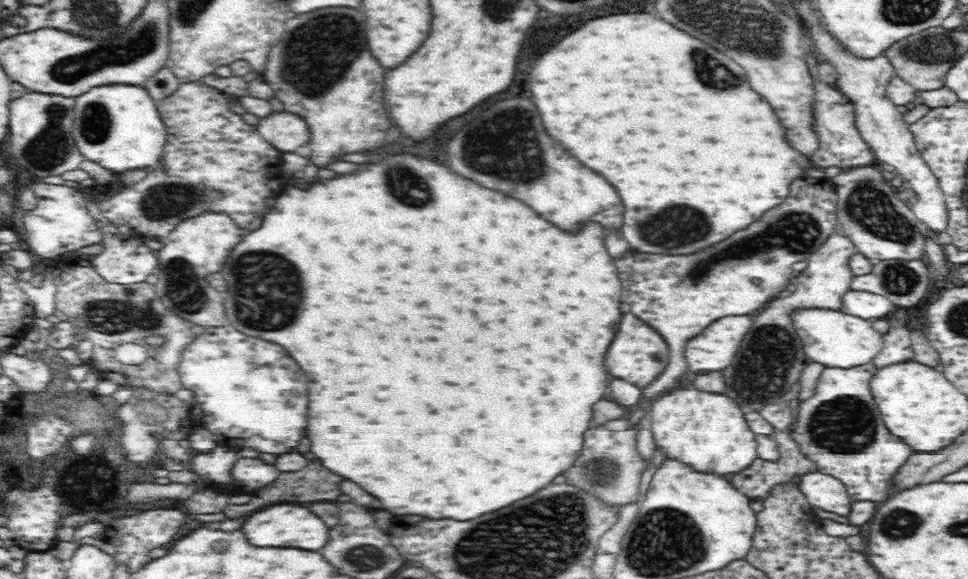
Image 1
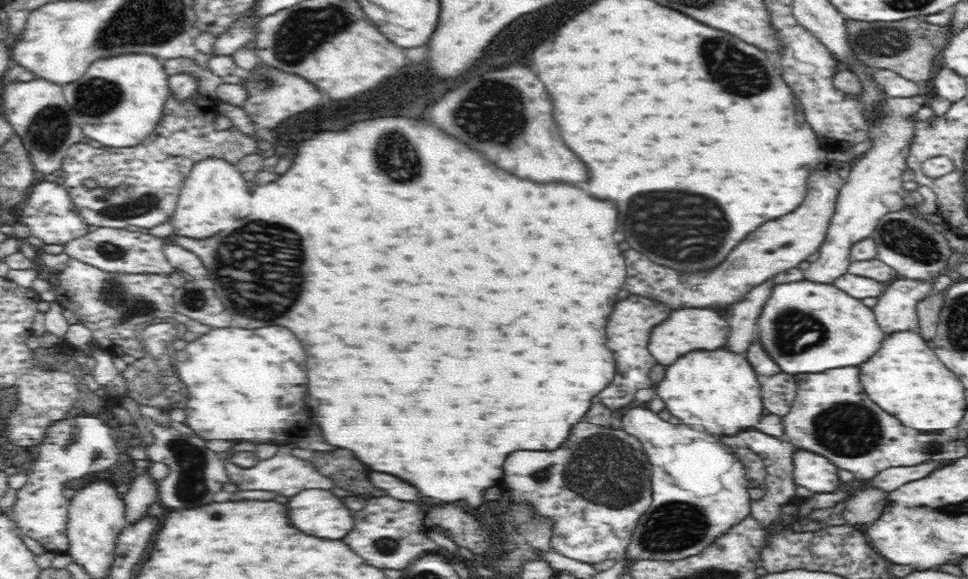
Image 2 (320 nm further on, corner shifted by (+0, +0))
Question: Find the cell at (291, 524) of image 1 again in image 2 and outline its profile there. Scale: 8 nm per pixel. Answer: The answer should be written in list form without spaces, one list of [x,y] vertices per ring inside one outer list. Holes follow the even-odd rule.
[[[312,488],[292,496],[288,502],[290,522],[312,536],[338,540],[354,528],[353,512],[331,489]]]

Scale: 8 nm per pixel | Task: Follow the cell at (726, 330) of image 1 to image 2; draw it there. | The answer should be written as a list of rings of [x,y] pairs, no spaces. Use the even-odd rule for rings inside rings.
[[[672,310],[665,322],[658,325],[658,330],[653,330],[650,336],[650,354],[660,364],[672,365],[678,357],[696,352],[698,349],[713,350],[720,349],[726,345],[730,328],[723,313],[714,310]]]

